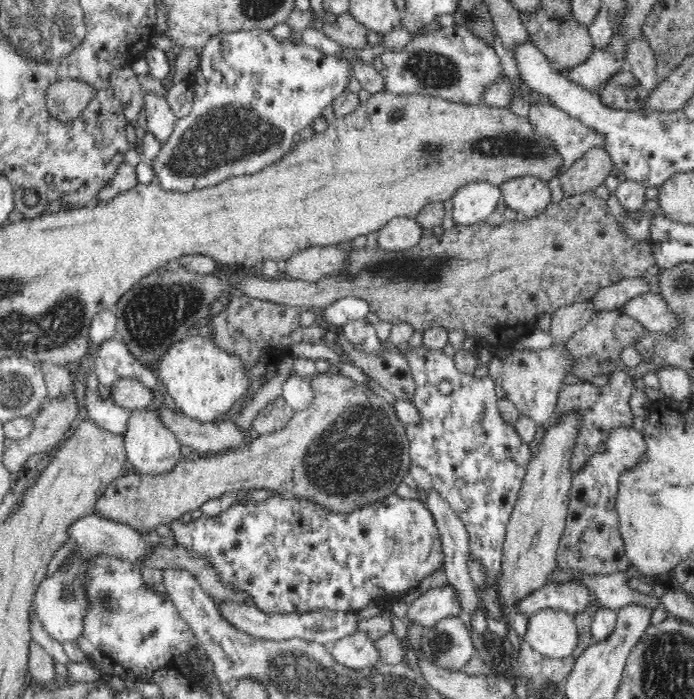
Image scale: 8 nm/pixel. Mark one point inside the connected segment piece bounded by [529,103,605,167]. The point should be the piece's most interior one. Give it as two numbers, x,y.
573,139

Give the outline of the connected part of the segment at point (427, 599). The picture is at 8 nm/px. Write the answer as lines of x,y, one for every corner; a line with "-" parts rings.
448,582
423,592
407,609
408,623
422,624
424,630
435,625
441,617
460,614
460,601

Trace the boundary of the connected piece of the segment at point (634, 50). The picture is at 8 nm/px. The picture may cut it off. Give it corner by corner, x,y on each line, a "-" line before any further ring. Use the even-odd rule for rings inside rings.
645,37
630,39
625,46
625,60
629,63
627,69
641,83
641,86
652,92
658,85
656,59

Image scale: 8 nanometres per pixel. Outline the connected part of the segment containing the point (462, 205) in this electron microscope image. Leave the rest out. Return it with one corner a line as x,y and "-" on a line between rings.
475,182
466,184
451,198
453,212
450,218
453,224
474,224
485,219
501,207
501,192
496,185

